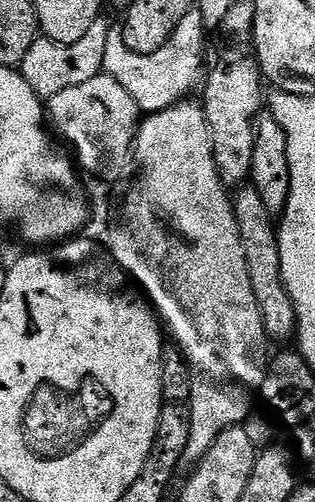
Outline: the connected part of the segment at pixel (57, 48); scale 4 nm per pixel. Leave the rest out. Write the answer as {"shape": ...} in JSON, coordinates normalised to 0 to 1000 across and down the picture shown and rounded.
{"shape":[[[314,36],[295,44],[289,58],[238,86],[181,88],[133,72],[117,76],[60,129],[67,151],[111,179],[117,191],[152,199],[197,179],[283,163],[330,141],[324,127],[340,100],[340,68],[352,62],[349,48],[330,40]]]}

